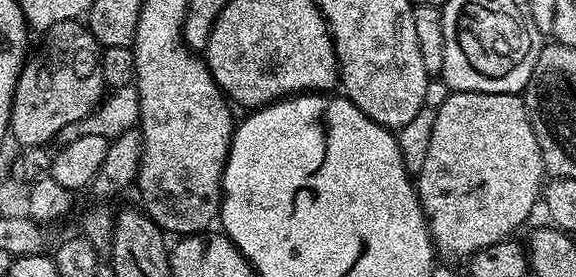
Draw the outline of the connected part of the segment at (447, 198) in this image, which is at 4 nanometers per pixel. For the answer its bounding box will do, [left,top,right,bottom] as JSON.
[417,92,544,260]

